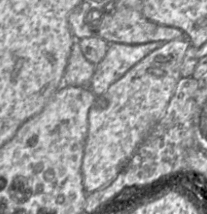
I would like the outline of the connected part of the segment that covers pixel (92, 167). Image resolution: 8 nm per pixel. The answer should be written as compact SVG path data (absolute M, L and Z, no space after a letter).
M187 38L165 42L134 65L104 94L96 97L89 111L88 134L81 166L87 194L112 183L163 118L181 78L181 66L189 48Z

